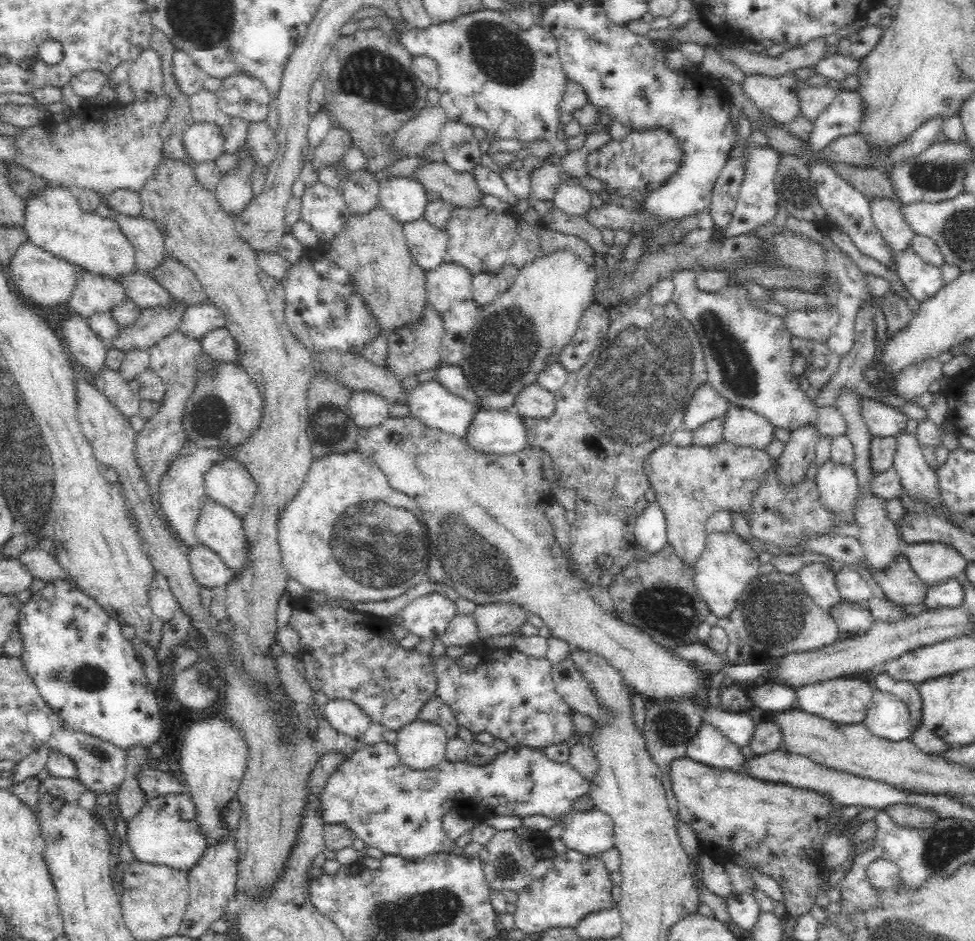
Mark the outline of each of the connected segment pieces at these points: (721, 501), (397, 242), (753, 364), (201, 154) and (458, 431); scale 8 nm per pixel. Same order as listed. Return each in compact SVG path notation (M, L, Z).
M724 440L710 446L693 442L686 447L670 442L658 446L644 460L644 472L667 520L667 542L674 547L684 564L693 567L700 558L708 534L704 524L714 512L752 512L750 500L766 478L772 460L765 450L743 447Z
M379 205L366 214L351 214L342 232L324 249L332 261L350 273L355 294L363 300L382 336L424 318L424 308L429 304L426 271L412 259L401 222Z
M676 270L672 274L674 290L672 301L678 305L682 315L692 323L698 335L705 356L707 383L715 390L739 407L749 408L759 415L764 415L772 425L784 428L790 433L796 428L811 424L823 436L835 437L844 435L846 421L836 407L816 405L812 393L801 390L799 379L792 373L792 358L797 355L792 349L792 333L786 329L784 319L772 314L768 310L761 310L752 305L750 294L738 287L737 283L726 285L716 292L702 292L698 290L695 281L696 271Z
M208 122L193 123L184 130L184 149L192 165L215 161L224 153L224 133Z
M435 379L420 383L407 394L408 414L452 436L465 438L475 415L474 405L456 396Z

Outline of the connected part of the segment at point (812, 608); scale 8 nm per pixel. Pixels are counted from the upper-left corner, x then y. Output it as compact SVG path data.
M777 570L755 576L736 609L718 620L718 626L728 636L729 646L724 653L727 664L762 663L791 653L816 651L836 643L839 634L832 616L823 612L804 591L797 572L786 574Z

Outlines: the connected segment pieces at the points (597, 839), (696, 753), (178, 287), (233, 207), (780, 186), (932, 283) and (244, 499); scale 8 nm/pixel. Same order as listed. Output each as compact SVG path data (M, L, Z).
M570 807L560 814L560 818L565 824L560 839L568 849L598 856L614 847L614 823L605 812L596 808L581 811Z
M706 720L699 734L686 746L686 756L714 768L727 768L748 775L748 771L744 771L747 756L742 754L737 744L730 742Z
M168 254L164 262L153 273L153 278L178 302L183 302L188 307L194 304L204 304L209 300L208 294L196 275L187 266L172 259Z
M246 142L236 154L240 157L241 164L234 171L223 175L215 190L217 201L230 217L238 216L252 200L251 177L257 163Z
M780 154L774 185L778 208L784 208L789 216L800 220L817 221L826 218L815 185L810 181L808 162L796 155Z
M912 248L900 252L894 260L904 288L918 302L932 298L944 286L940 267L920 259Z
M234 457L222 459L204 474L206 496L241 518L252 504L257 486L250 473Z

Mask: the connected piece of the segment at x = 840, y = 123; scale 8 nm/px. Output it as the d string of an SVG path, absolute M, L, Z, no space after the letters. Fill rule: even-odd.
M837 90L836 98L816 121L806 147L814 153L828 148L836 138L858 132L864 118L864 103L856 91Z

